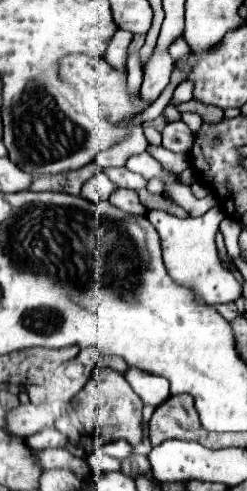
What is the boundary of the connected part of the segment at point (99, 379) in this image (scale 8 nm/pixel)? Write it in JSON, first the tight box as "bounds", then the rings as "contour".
{"bounds":[78,369,144,449],"contour":[[[96,369],[96,373],[92,375],[90,383],[86,383],[86,387],[78,393],[80,399],[80,421],[88,427],[88,445],[92,449],[102,447],[106,443],[124,439],[132,445],[138,445],[144,437],[144,421],[142,421],[142,407],[144,401],[132,391],[132,387],[128,385],[128,381],[124,379],[124,375],[120,375],[118,371],[112,369]]]}

